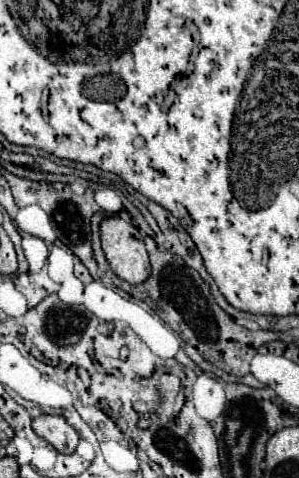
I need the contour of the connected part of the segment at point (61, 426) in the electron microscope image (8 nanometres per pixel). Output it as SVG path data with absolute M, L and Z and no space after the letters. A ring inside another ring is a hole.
M39 414L33 418L33 430L37 436L45 438L49 444L53 444L61 454L75 452L79 444L79 434L65 422L63 416L51 416L51 414Z

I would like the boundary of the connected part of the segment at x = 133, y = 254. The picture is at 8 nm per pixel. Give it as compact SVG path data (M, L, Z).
M119 216L105 218L101 222L101 242L111 270L121 280L127 280L129 284L141 284L149 278L151 264L145 242L131 222Z

